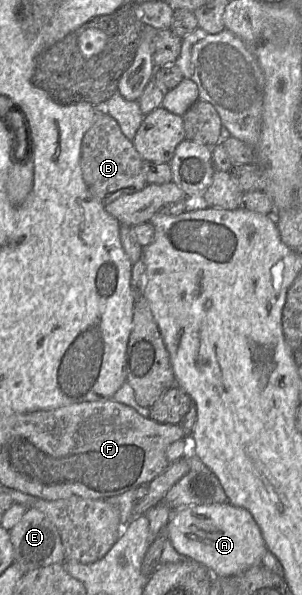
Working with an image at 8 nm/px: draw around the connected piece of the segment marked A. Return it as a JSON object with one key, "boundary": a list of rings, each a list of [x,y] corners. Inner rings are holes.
{"boundary":[[[229,502],[189,506],[173,511],[165,533],[179,554],[204,565],[215,578],[237,575],[262,565],[268,551],[251,513]]]}

